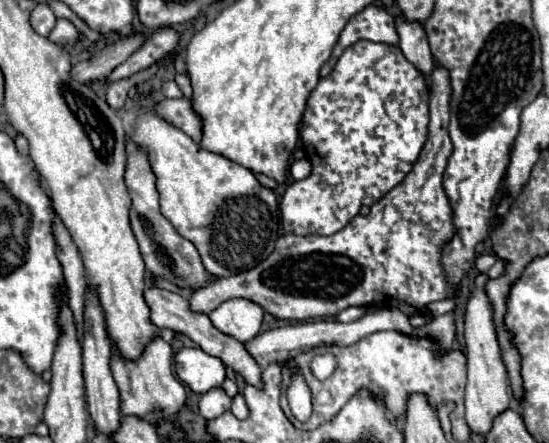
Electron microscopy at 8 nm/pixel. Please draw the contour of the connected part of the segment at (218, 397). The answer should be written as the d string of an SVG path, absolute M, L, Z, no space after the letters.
M214 388L214 390L206 392L206 394L202 394L200 414L204 418L212 420L212 418L218 418L224 412L228 412L230 410L230 404L232 404L232 398L222 388Z

